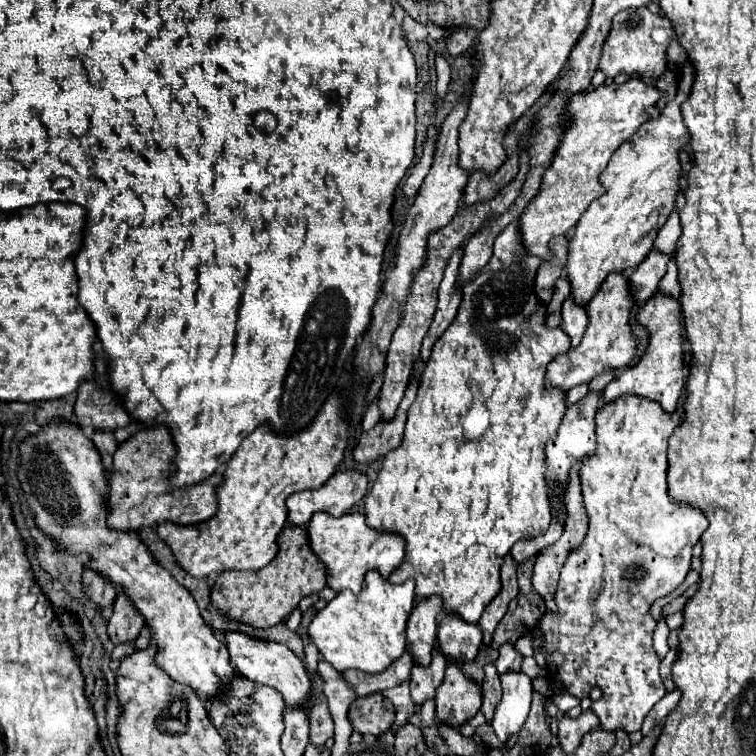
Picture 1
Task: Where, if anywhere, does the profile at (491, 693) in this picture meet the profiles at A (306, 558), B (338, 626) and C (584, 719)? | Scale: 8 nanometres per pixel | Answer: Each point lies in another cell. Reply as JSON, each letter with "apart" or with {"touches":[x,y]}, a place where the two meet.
{"A":"apart","B":"apart","C":"apart"}

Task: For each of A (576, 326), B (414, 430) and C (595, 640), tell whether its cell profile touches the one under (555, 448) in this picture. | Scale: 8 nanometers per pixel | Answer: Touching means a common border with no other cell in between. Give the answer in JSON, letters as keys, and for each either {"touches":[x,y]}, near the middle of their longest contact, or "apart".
{"A":"apart","B":{"touches":[545,444]},"C":{"touches":[595,435]}}

